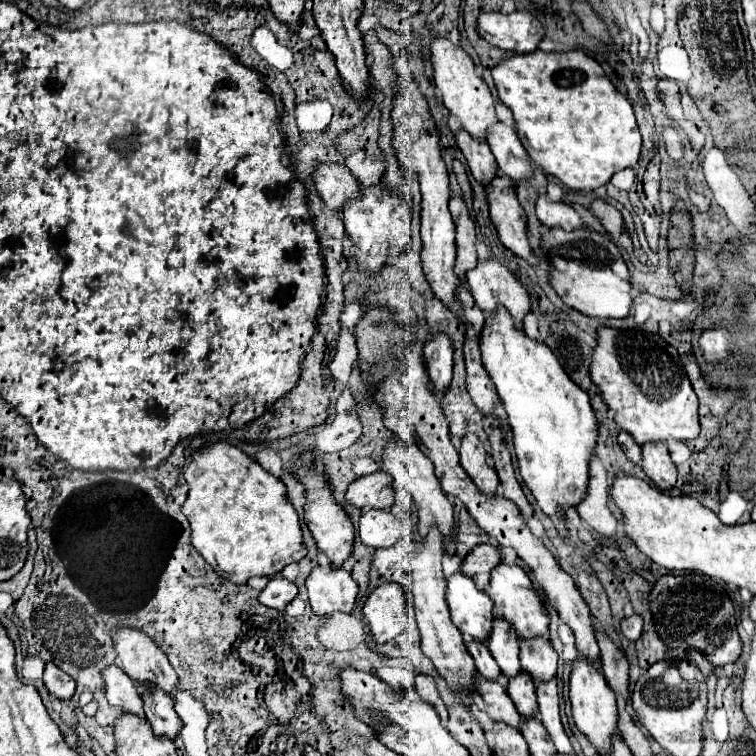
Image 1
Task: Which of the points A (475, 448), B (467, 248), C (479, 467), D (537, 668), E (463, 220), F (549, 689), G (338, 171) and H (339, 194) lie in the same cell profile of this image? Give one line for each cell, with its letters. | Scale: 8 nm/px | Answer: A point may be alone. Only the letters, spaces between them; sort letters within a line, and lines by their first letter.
A C
B E
D
F
G H

